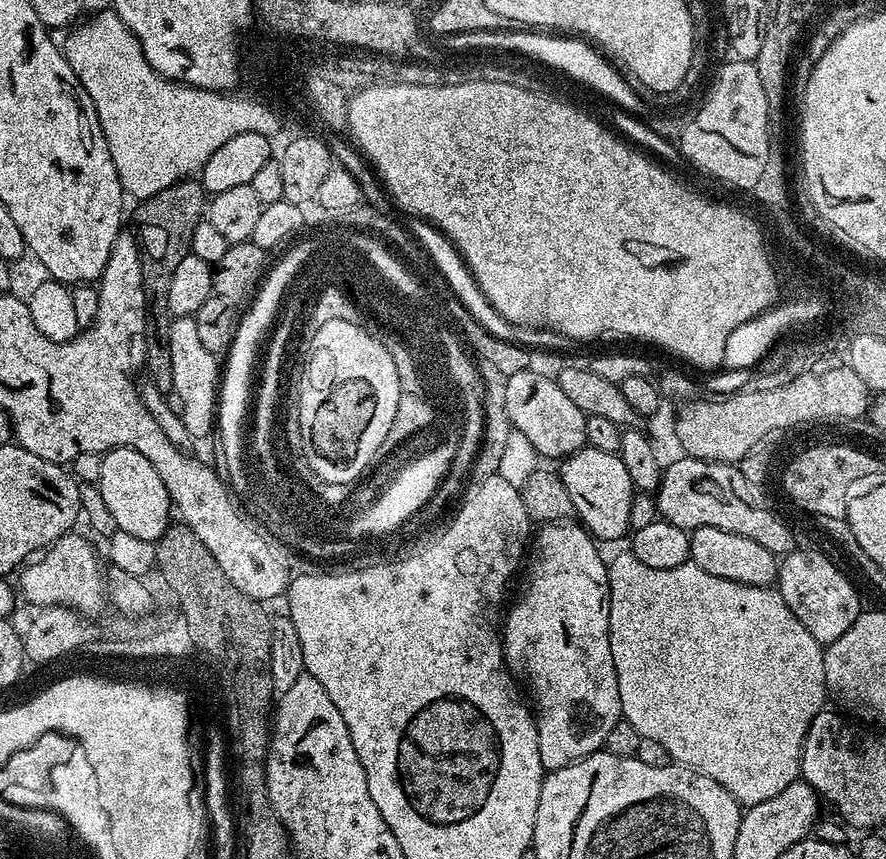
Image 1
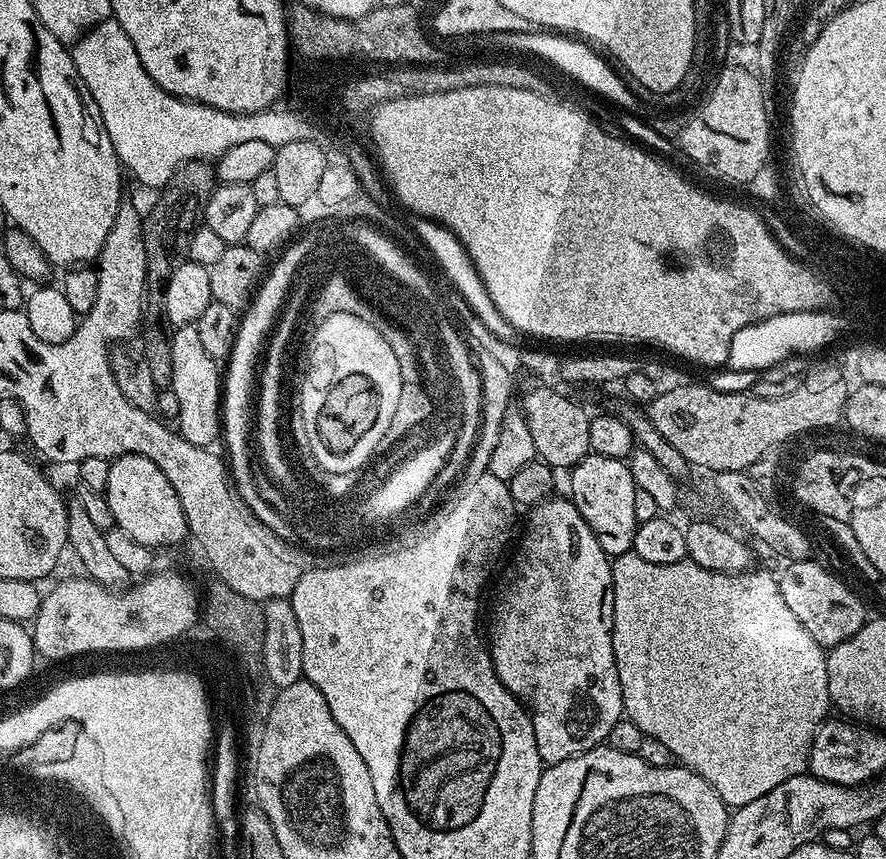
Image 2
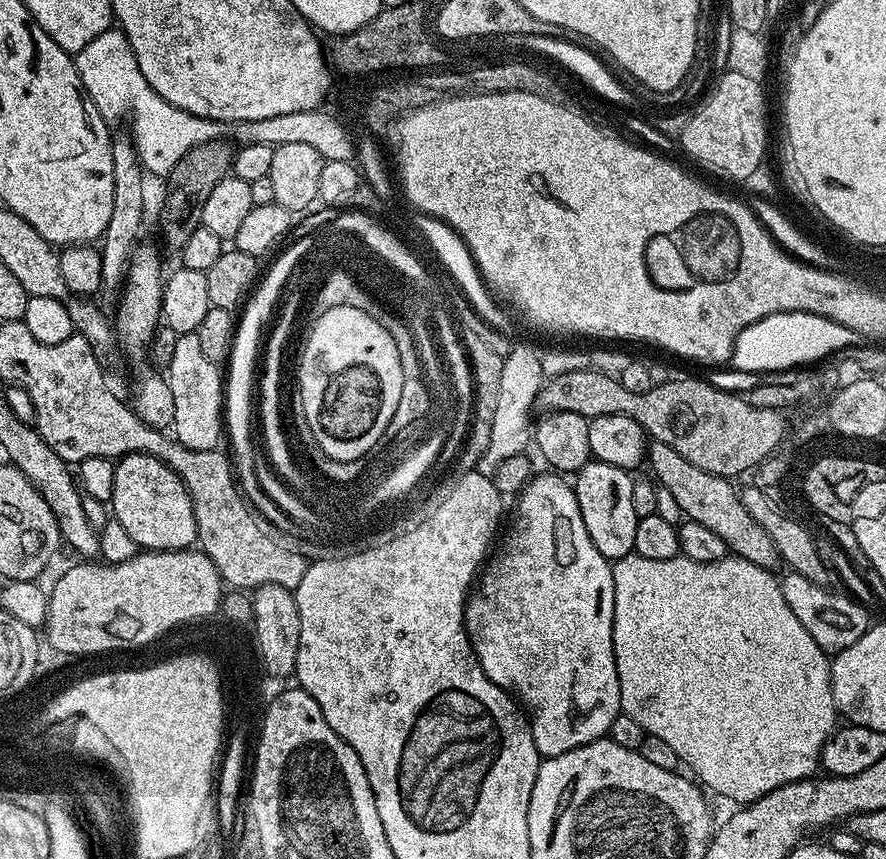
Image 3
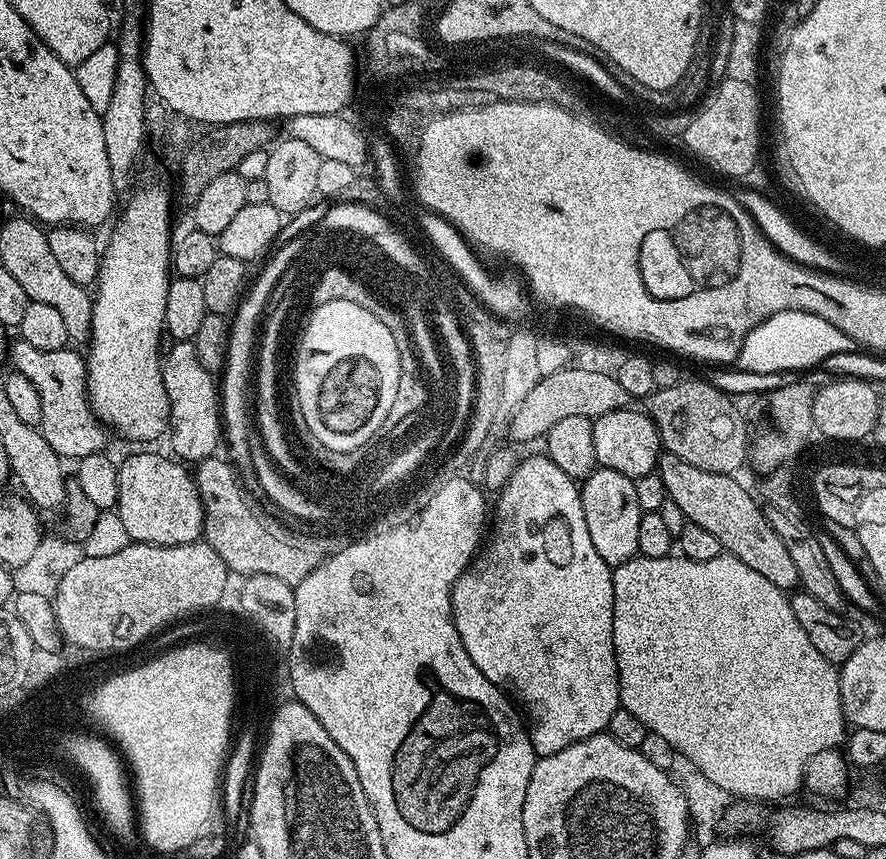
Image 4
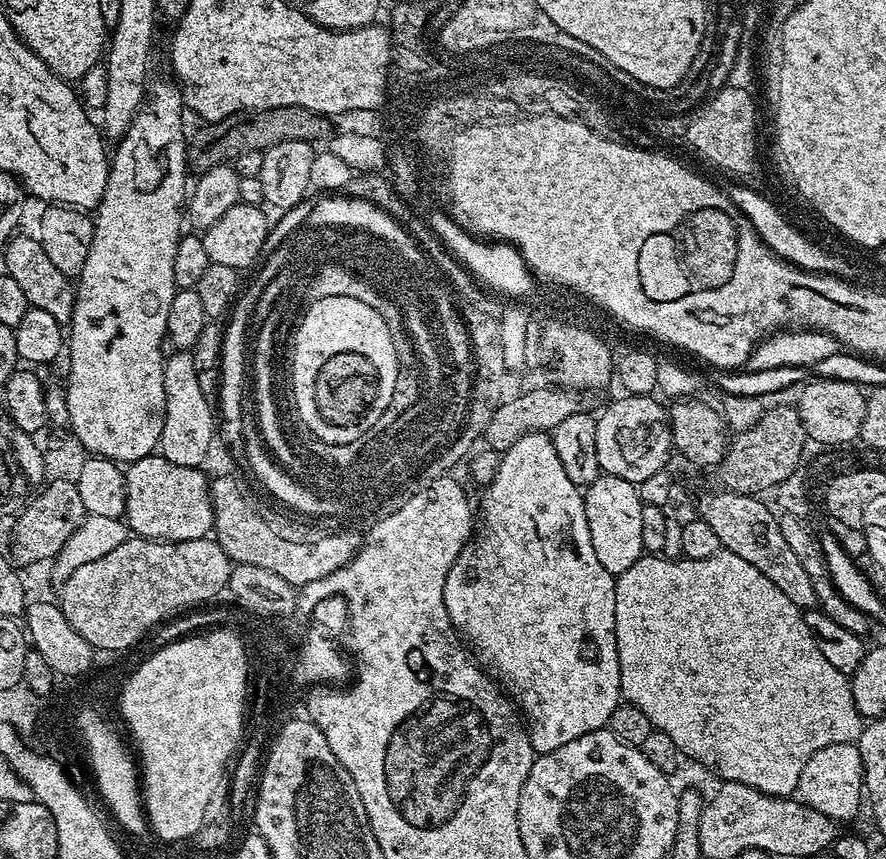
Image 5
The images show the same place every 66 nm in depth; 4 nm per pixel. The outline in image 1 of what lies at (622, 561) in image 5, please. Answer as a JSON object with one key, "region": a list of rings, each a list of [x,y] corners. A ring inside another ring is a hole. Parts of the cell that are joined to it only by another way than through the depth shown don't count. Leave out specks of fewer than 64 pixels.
{"region":[[[587,446],[567,457],[558,468],[562,482],[576,507],[579,523],[592,533],[597,541],[620,540],[629,535],[630,502],[633,486],[626,466],[622,466],[615,452],[603,452]]]}

